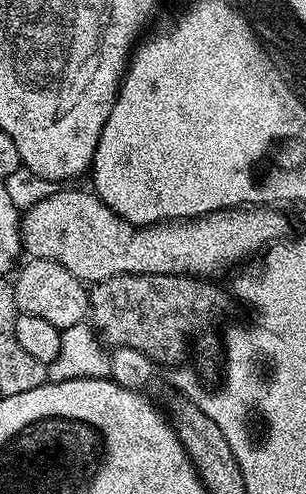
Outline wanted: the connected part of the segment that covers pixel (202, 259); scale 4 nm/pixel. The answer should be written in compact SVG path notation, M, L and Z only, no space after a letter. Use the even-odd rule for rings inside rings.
M62 187L51 194L50 197L40 200L30 209L25 210L20 217L20 228L22 231L22 247L31 258L40 261L55 261L60 263L60 267L68 267L68 271L72 271L72 275L76 275L80 280L93 283L95 281L103 281L104 279L112 279L119 277L125 273L176 273L179 275L193 275L199 279L213 278L213 273L222 273L225 269L230 269L233 265L241 266L245 257L250 257L254 252L265 250L267 247L283 240L287 236L286 233L290 229L290 221L285 217L283 210L278 207L239 207L237 209L221 209L219 213L209 213L203 217L191 217L184 221L164 221L161 225L133 225L124 219L120 219L120 215L116 215L116 211L112 211L112 207L108 207L99 199L97 193L86 189L70 189L74 187Z

